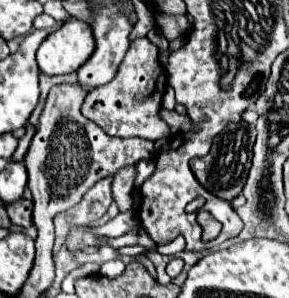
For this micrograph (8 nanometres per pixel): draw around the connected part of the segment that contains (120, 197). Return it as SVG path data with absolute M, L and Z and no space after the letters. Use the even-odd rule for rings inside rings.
M127 167L121 173L115 173L113 179L113 199L119 207L119 211L129 211L131 209L131 191L133 191L133 181L135 181L135 167Z

